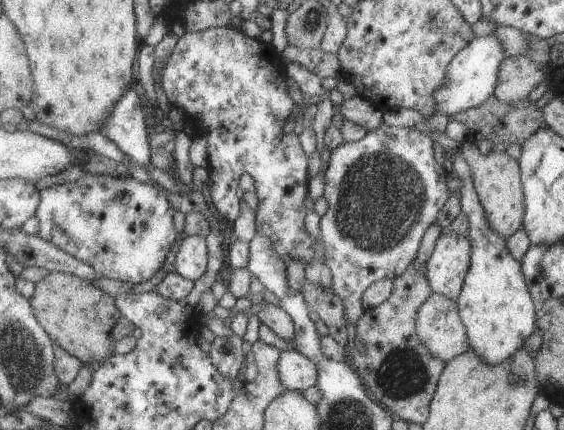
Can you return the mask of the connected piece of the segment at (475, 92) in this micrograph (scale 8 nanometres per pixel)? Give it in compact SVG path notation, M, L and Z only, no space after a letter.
M491 34L474 37L451 58L441 85L432 91L434 113L439 112L450 118L460 111L481 105L497 85L497 72L503 58L501 44Z

